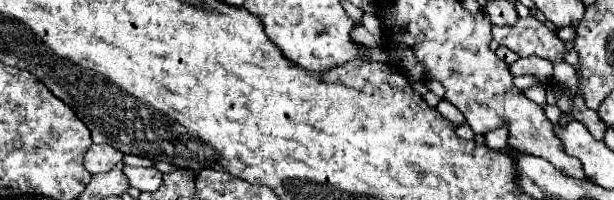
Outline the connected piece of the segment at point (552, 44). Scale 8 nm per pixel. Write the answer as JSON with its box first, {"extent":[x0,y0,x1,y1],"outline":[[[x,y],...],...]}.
{"extent":[493,17,563,61],"outline":[[[527,17],[519,19],[511,27],[499,27],[493,25],[493,39],[499,45],[505,45],[513,49],[519,57],[527,55],[539,55],[549,61],[561,61],[563,59],[563,41],[555,35],[555,31],[547,29],[539,19]]]}

